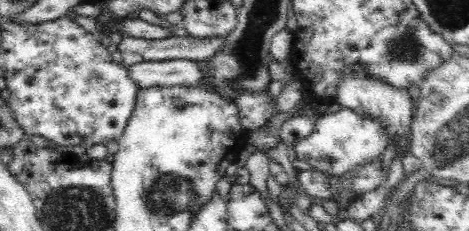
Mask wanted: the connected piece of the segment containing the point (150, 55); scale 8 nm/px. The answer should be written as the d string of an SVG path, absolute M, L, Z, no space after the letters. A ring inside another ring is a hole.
M188 35L187 37L169 36L162 40L135 39L123 37L118 50L127 68L129 65L141 61L171 61L172 59L186 59L203 62L223 49L224 37L208 37L199 39Z

